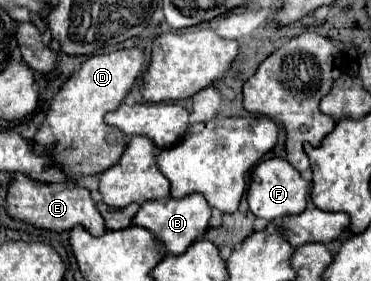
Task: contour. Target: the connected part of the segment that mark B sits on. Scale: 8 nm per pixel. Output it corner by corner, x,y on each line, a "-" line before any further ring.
189,194
179,200
163,198
163,200
151,200
141,204
137,216
133,218
133,224
151,230
165,244
169,254
183,254
195,240
199,240
209,230
209,218
211,218
211,208
205,196

